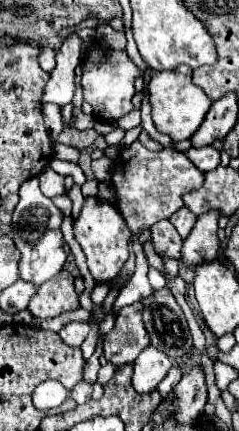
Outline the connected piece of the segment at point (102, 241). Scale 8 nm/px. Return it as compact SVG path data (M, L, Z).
M87 197L77 221L73 223L73 229L75 229L75 239L79 241L81 249L87 255L87 267L89 267L93 279L97 283L115 279L121 273L121 269L129 257L127 249L129 249L129 241L131 241L131 229L127 227L121 213L105 199Z

